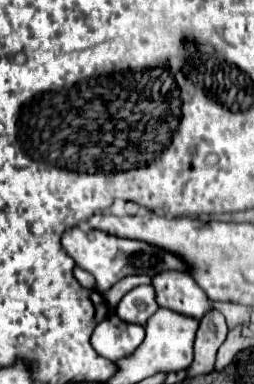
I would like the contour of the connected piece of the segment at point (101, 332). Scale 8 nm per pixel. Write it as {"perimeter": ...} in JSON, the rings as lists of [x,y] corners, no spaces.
{"perimeter":[[[106,317],[92,333],[92,347],[110,361],[124,359],[144,341],[144,327],[126,323],[118,317]]]}

